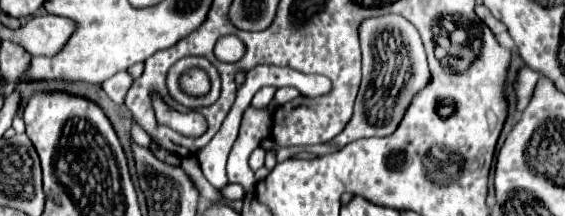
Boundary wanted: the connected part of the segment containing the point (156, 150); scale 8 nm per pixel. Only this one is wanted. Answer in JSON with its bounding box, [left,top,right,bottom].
[152,141,180,165]

